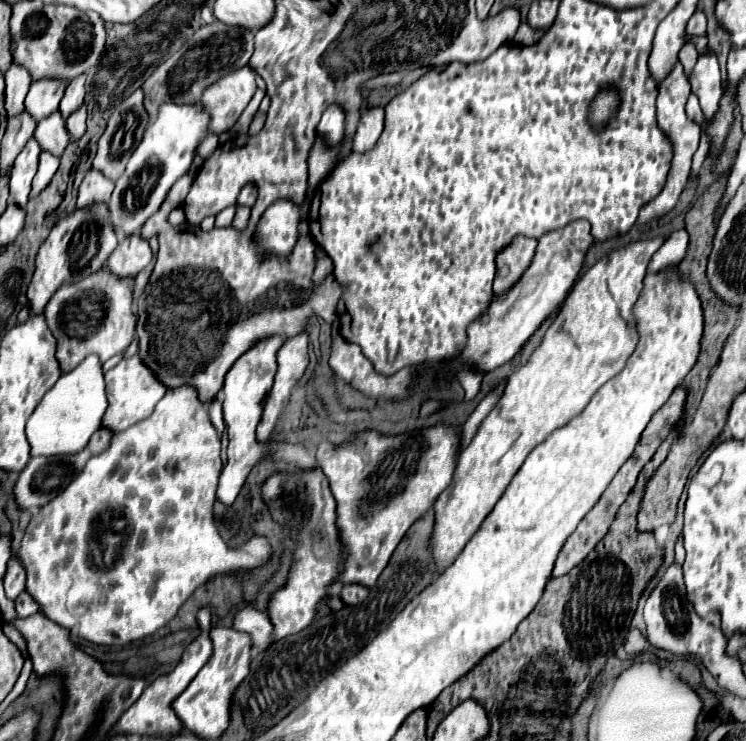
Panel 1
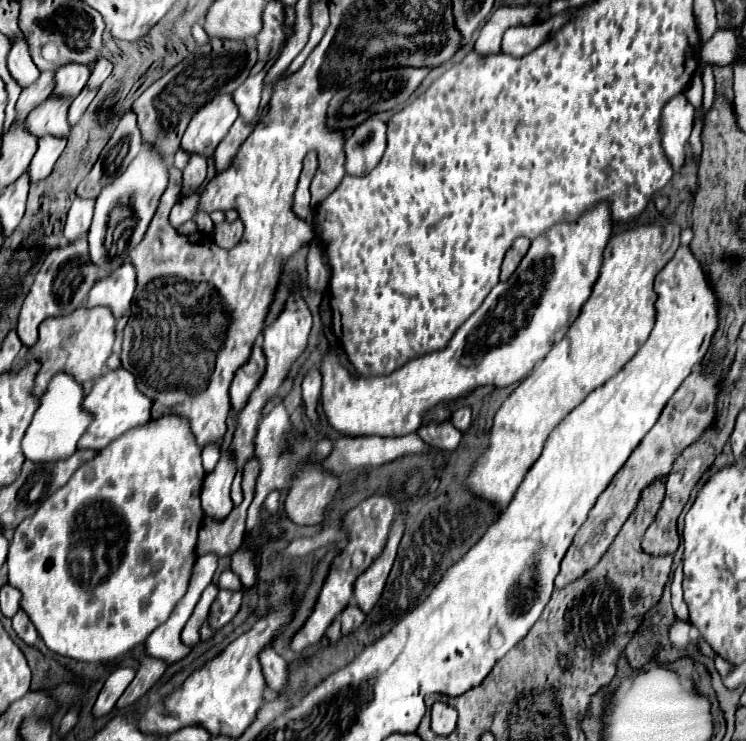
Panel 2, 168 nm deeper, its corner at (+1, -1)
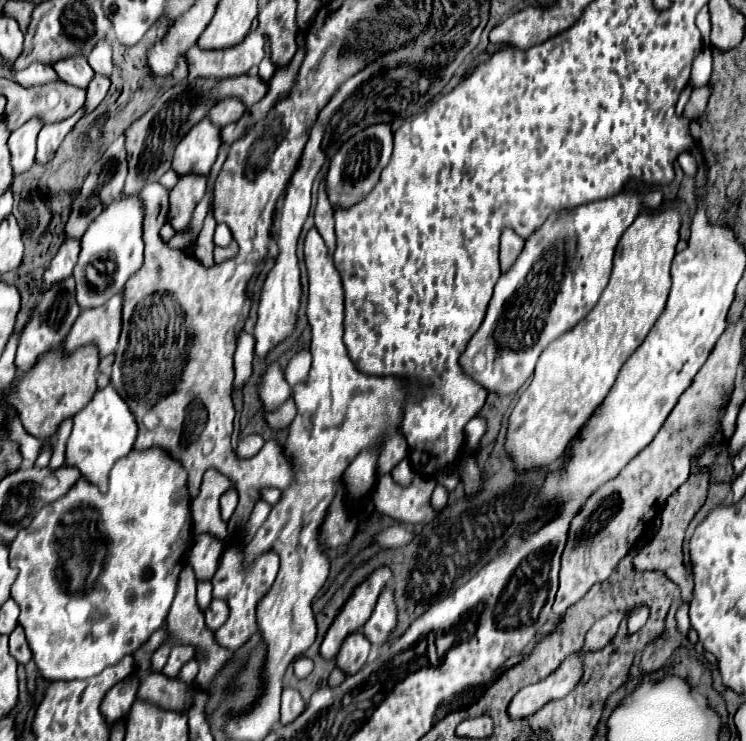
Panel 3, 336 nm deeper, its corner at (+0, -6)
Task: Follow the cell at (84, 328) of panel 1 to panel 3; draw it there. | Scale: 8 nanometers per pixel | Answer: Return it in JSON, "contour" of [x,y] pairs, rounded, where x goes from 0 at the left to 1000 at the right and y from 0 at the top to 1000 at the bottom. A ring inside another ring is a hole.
{"contour":[[[125,464],[101,472],[95,480],[87,480],[79,472],[55,480],[55,486],[31,505],[23,529],[12,534],[12,543],[23,551],[34,580],[55,596],[66,594],[66,588],[79,580],[82,570],[98,564],[130,529],[130,494],[133,480]]]}

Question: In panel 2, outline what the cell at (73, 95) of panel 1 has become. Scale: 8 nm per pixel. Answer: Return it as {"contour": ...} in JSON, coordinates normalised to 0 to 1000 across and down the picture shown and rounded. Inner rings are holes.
{"contour":[[[134,77],[123,90],[121,90],[121,104],[113,120],[131,120],[137,115],[137,109],[147,101],[150,96],[150,85],[142,77]]]}

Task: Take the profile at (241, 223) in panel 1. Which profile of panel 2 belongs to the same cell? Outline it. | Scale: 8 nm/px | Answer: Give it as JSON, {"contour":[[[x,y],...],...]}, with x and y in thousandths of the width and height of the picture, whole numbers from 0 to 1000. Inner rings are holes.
{"contour":[[[316,296],[311,301],[298,301],[298,304],[287,306],[284,323],[300,336],[311,336],[324,323],[324,312],[327,312],[327,301],[322,296]]]}

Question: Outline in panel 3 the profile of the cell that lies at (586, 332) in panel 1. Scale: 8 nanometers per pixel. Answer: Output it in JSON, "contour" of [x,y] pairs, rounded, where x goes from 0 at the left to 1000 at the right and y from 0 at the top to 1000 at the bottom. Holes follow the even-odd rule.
{"contour":[[[894,278],[875,289],[857,289],[827,329],[816,383],[808,391],[798,416],[779,435],[773,435],[771,443],[752,451],[728,472],[717,494],[714,513],[709,524],[698,532],[682,564],[677,602],[688,615],[693,632],[714,632],[714,626],[725,629],[749,621],[757,602],[768,591],[768,583],[773,583],[773,578],[779,578],[779,572],[784,572],[784,567],[795,559],[795,551],[800,551],[811,540],[819,521],[824,518],[832,494],[851,475],[851,470],[865,459],[873,440],[878,437],[878,432],[886,426],[891,416],[897,389],[899,389],[897,362],[905,345],[905,332],[910,327],[910,308],[913,308],[913,286],[905,278]]]}

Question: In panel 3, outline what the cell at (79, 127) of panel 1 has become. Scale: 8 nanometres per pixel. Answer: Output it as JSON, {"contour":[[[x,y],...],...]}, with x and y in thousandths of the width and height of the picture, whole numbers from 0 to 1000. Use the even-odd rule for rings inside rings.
{"contour":[[[127,100],[125,108],[119,111],[117,116],[117,138],[114,138],[114,148],[122,151],[143,127],[146,121],[146,105],[143,103],[135,103],[135,100]]]}

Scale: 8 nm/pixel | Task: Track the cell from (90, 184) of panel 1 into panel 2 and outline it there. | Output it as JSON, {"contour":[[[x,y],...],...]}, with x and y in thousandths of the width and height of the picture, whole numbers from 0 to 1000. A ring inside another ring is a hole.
{"contour":[[[102,266],[102,271],[97,274],[97,279],[91,285],[91,296],[88,296],[88,306],[86,306],[88,325],[105,323],[118,314],[121,298],[126,290],[126,274],[129,274],[129,269]]]}

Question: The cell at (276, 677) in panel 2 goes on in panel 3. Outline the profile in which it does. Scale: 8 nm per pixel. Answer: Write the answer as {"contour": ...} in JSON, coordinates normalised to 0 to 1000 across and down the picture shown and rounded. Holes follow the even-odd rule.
{"contour":[[[379,931],[377,937],[377,972],[374,977],[390,977],[398,966],[403,966],[403,961],[409,958],[409,947],[403,945],[401,934],[398,931]]]}

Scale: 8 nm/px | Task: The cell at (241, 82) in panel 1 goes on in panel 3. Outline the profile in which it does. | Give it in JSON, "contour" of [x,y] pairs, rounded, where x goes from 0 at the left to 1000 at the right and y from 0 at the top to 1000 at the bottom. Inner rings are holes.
{"contour":[[[269,162],[237,194],[229,216],[232,232],[237,238],[251,235],[277,238],[283,224],[288,221],[294,197],[296,197],[294,170],[286,170],[280,162]]]}

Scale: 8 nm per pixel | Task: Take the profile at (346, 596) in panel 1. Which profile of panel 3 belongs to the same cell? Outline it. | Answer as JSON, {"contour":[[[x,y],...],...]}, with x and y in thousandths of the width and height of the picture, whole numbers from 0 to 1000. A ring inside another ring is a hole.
{"contour":[[[473,856],[462,864],[462,869],[457,872],[457,880],[452,883],[452,901],[462,907],[462,912],[473,912],[479,910],[495,885],[495,864],[489,864],[487,856]]]}

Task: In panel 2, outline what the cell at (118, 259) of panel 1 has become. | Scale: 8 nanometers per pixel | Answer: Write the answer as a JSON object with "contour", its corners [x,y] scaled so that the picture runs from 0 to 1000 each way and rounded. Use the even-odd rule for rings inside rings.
{"contour":[[[166,352],[150,371],[137,374],[121,393],[115,412],[145,412],[155,428],[164,428],[180,404],[182,363],[177,352]]]}

